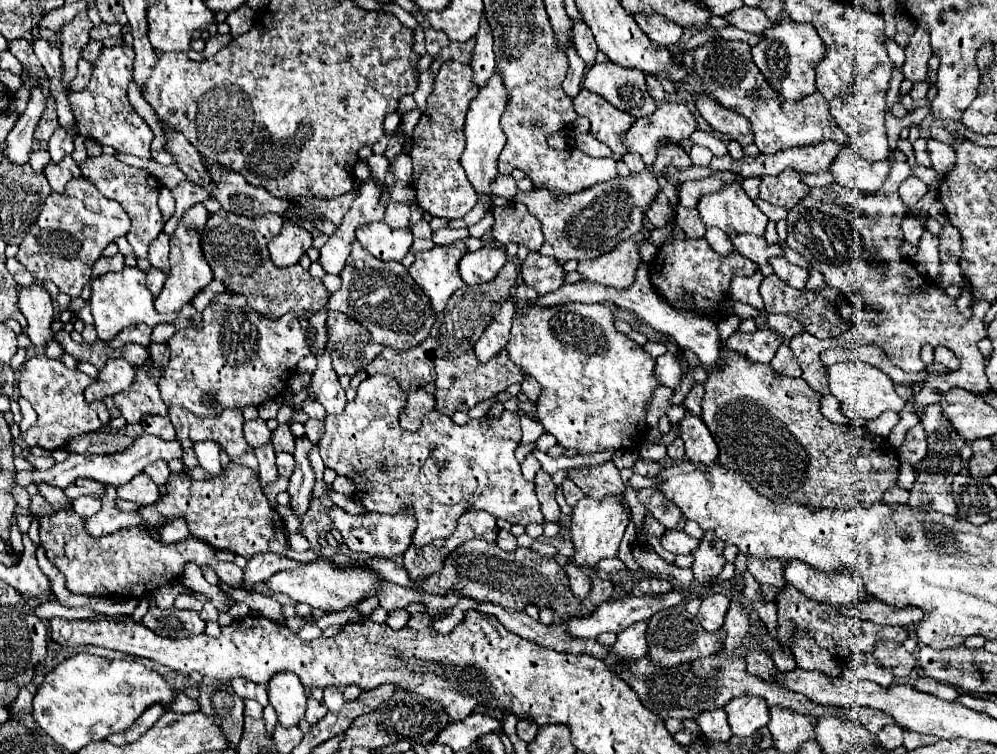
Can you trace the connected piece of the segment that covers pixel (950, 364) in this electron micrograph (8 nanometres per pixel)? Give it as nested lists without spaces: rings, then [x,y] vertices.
[[[934,348],[934,364],[940,364],[940,366],[944,366],[948,370],[956,370],[960,366],[954,352],[948,350],[948,348]]]

